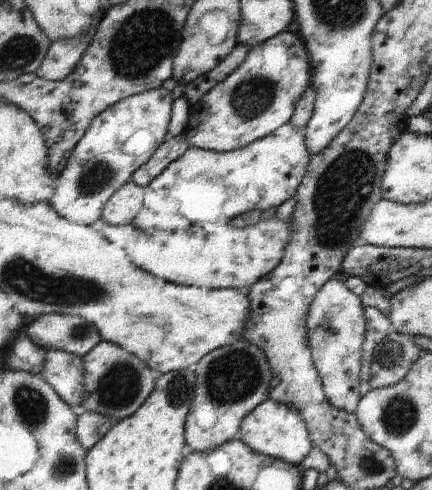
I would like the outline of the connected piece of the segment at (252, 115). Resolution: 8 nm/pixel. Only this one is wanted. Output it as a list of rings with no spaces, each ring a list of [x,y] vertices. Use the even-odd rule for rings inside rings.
[[[284,31],[266,42],[261,42],[258,46],[253,46],[248,51],[244,62],[233,70],[228,78],[217,82],[208,94],[204,94],[204,98],[199,103],[190,106],[187,132],[184,133],[189,146],[225,153],[248,146],[288,123],[304,90],[311,86],[311,62],[307,48],[300,40],[301,37],[298,34]]]

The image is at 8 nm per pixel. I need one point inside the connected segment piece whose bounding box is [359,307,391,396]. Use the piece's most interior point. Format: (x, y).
(377, 324)

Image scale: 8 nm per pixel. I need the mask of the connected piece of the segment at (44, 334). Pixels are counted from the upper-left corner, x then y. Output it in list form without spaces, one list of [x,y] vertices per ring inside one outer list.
[[[45,314],[26,326],[30,340],[46,350],[83,357],[102,338],[91,322],[78,315]]]

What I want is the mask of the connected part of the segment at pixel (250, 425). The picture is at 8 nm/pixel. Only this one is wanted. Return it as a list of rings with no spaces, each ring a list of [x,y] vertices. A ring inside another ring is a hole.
[[[268,399],[261,402],[240,424],[238,438],[257,453],[283,460],[288,464],[301,467],[302,460],[313,449],[310,435],[300,414],[284,404]]]

